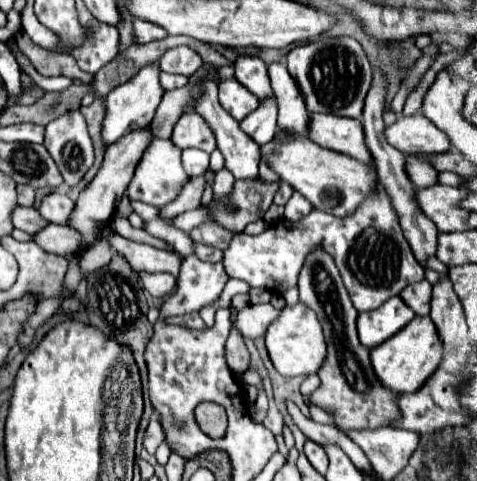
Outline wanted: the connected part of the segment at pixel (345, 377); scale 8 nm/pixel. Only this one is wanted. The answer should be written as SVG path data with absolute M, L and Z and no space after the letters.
M320 246L306 256L306 262L298 276L298 288L300 300L318 314L328 344L328 358L318 372L320 388L310 396L310 402L320 408L334 410L332 416L336 424L344 430L388 426L390 420L400 416L396 396L378 382L370 364L370 354L360 344L356 334L358 310L350 302L348 290L344 288L344 282L334 260Z

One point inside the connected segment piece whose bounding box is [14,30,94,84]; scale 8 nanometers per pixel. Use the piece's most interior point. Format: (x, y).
(48, 64)

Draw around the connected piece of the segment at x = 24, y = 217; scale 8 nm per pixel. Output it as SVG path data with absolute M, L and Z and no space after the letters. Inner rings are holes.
M18 206L14 212L12 212L12 222L14 222L14 228L20 228L28 234L38 234L42 228L46 228L46 220L40 216L38 208L22 208Z

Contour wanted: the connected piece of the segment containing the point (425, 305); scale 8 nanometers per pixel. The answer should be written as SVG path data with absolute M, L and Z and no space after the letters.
M428 280L406 286L398 296L406 302L406 306L414 310L416 316L428 316L430 298L432 298L432 284Z

